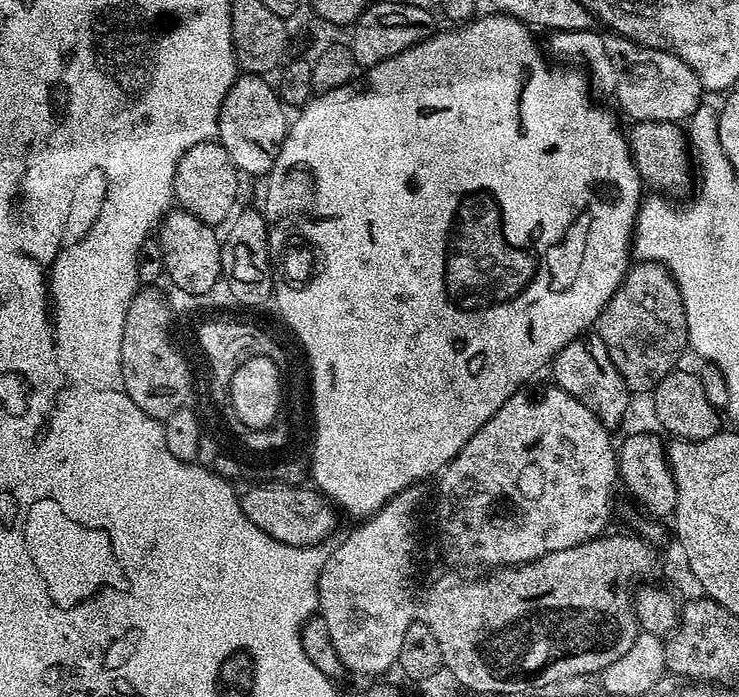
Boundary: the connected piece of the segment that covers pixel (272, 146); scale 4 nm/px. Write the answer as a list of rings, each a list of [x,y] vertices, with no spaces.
[[[260,74],[237,75],[218,114],[218,143],[224,147],[226,154],[230,154],[230,162],[234,162],[236,171],[245,177],[267,177],[274,166],[274,158],[278,158],[282,142],[288,136],[290,116],[286,114],[288,112],[280,101],[277,89],[273,85],[271,88],[264,80],[267,79]]]

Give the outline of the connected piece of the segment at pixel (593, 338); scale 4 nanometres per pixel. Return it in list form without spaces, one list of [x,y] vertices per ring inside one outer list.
[[[585,334],[579,336],[577,340],[572,340],[559,354],[552,360],[550,373],[554,379],[555,387],[566,390],[582,406],[586,406],[596,417],[610,430],[624,420],[624,415],[628,412],[628,396],[630,389],[622,378],[618,366],[610,358],[610,350],[606,350],[606,342],[598,334]]]

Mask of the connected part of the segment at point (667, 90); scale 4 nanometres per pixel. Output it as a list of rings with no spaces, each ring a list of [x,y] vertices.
[[[597,30],[552,32],[548,46],[560,58],[578,56],[587,66],[593,89],[613,95],[631,121],[686,122],[703,103],[704,89],[697,72],[673,52],[646,47],[610,30]]]

